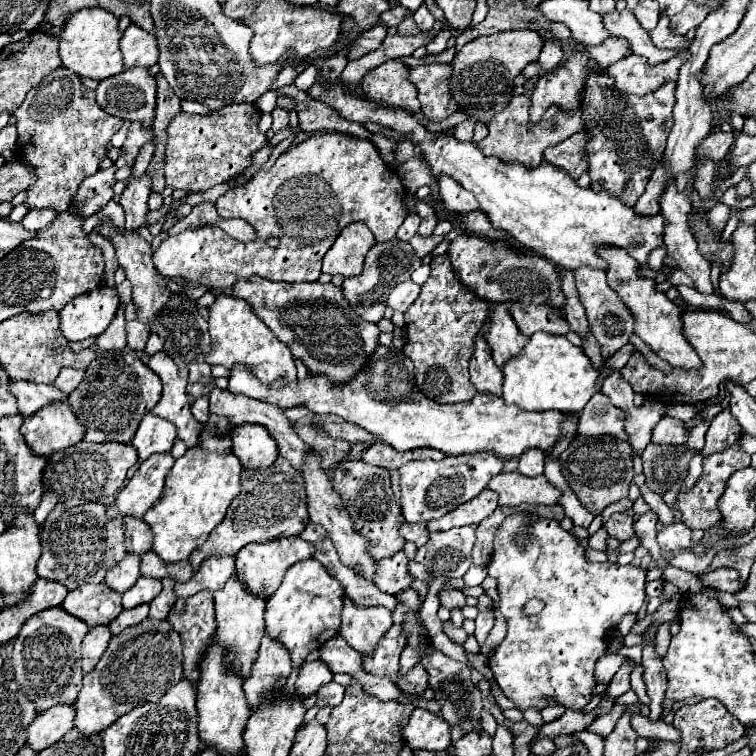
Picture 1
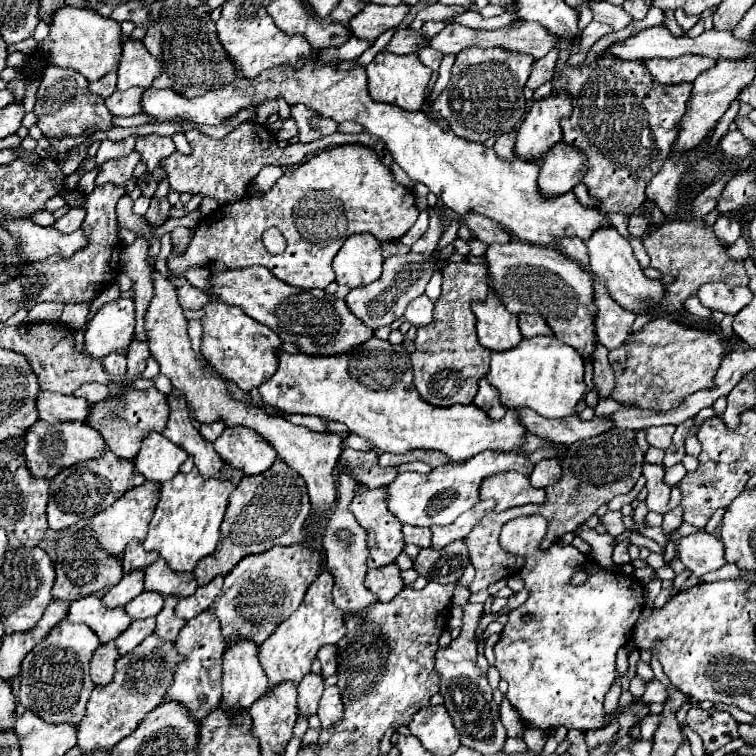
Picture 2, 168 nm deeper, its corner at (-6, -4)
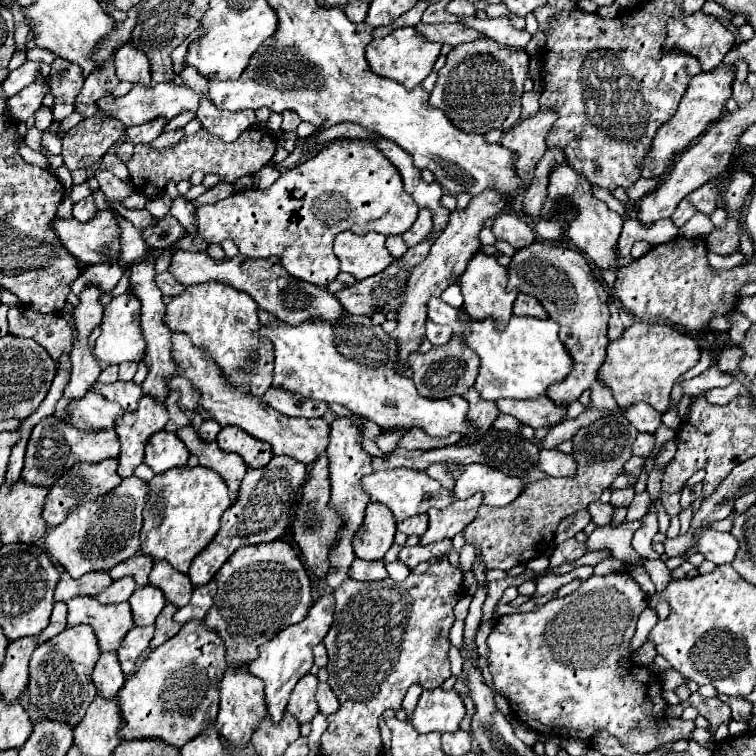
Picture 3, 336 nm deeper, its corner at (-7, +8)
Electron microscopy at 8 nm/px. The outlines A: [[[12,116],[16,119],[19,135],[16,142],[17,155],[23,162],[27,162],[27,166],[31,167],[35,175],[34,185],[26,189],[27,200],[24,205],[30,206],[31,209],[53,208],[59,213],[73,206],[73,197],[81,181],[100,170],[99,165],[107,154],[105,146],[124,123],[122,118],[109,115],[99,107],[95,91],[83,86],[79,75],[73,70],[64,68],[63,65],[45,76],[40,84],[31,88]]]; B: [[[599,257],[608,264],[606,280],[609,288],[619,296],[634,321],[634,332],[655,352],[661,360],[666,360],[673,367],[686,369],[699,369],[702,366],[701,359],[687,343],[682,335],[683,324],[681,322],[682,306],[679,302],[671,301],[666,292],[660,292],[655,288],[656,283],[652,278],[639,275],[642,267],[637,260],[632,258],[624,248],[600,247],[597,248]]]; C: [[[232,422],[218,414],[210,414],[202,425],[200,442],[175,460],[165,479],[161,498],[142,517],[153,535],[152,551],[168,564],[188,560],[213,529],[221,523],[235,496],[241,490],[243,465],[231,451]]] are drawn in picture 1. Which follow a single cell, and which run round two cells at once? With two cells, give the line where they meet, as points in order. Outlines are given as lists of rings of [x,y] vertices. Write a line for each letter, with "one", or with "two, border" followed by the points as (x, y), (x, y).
A: one
B: one
C: one

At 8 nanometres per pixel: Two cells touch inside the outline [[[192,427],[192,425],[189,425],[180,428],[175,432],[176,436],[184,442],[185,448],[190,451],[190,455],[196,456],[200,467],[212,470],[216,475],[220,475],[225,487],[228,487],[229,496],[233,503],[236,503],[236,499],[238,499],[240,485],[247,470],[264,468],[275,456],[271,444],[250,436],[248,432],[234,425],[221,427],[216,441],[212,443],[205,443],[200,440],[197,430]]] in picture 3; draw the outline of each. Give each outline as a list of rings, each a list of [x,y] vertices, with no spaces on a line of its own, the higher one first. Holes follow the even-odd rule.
[[[192,425],[177,430],[176,436],[185,444],[190,455],[196,456],[200,467],[212,470],[220,475],[225,487],[228,487],[231,502],[236,503],[239,496],[239,489],[244,476],[249,470],[244,459],[233,452],[225,452],[216,441],[205,443],[200,440],[197,430]]]
[[[234,425],[221,427],[216,443],[225,452],[240,455],[249,469],[264,468],[275,456],[271,444],[250,436]]]

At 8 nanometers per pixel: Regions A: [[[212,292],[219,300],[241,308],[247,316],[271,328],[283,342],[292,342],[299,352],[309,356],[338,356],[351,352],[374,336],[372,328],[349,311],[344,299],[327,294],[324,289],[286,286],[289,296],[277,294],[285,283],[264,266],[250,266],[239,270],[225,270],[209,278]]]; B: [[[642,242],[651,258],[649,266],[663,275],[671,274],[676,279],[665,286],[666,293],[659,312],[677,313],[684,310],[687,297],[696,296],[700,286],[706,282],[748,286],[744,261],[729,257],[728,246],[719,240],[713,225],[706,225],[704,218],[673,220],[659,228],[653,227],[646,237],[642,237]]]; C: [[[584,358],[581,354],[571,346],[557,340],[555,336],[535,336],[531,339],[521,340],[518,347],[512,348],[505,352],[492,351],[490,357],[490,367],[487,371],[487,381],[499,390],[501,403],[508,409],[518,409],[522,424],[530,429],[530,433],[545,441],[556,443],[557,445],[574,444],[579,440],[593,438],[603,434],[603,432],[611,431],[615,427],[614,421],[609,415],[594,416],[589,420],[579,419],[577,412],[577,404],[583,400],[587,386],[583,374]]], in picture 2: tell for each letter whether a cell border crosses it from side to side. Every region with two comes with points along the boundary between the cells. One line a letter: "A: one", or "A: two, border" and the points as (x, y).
A: one
B: one
C: two, border (518, 409), (523, 407), (529, 408), (547, 417), (566, 416), (576, 413)

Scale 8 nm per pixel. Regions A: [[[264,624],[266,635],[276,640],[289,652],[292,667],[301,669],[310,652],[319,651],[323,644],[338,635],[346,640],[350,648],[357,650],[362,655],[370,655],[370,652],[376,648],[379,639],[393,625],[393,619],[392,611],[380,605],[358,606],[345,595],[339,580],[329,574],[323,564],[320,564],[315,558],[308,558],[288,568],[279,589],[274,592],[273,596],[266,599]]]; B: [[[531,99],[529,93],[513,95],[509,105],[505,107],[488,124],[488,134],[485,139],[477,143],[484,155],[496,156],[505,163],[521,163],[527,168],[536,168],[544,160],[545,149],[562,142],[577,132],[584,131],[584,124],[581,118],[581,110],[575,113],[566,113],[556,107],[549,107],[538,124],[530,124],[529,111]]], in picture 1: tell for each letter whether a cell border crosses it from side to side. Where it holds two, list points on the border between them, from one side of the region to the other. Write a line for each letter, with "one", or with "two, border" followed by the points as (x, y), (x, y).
A: two, border (344, 595), (341, 597), (339, 634)
B: one

